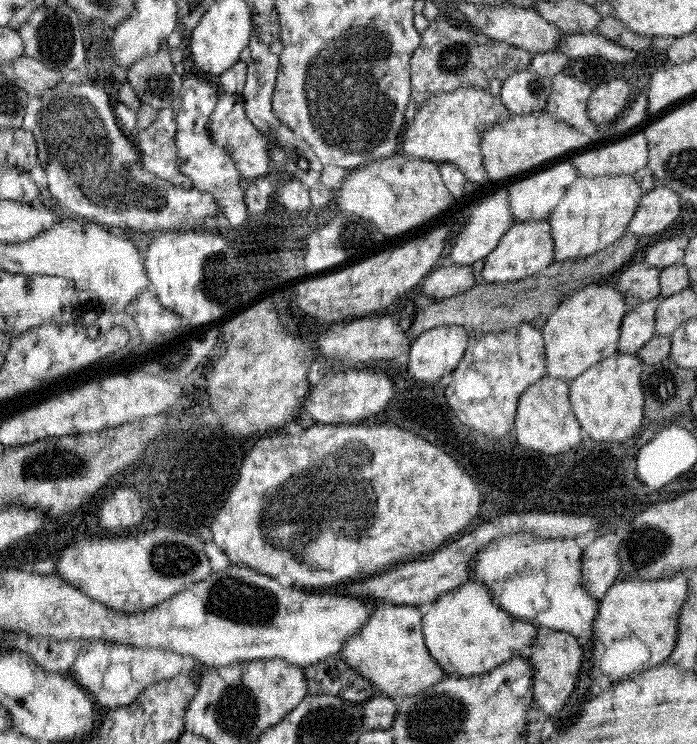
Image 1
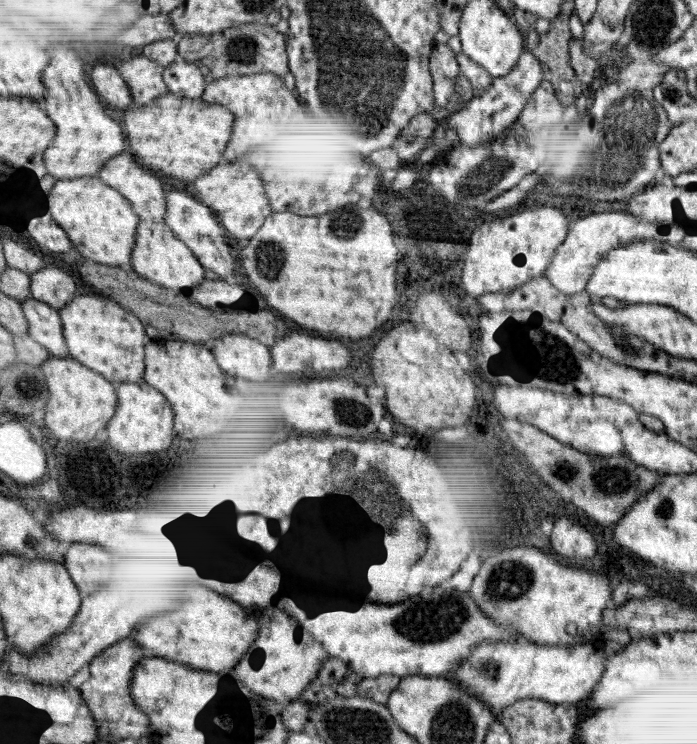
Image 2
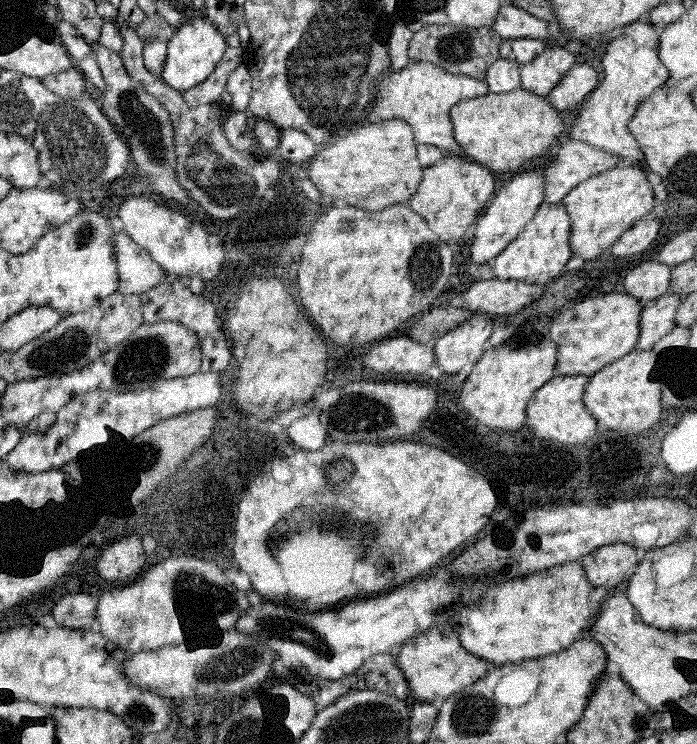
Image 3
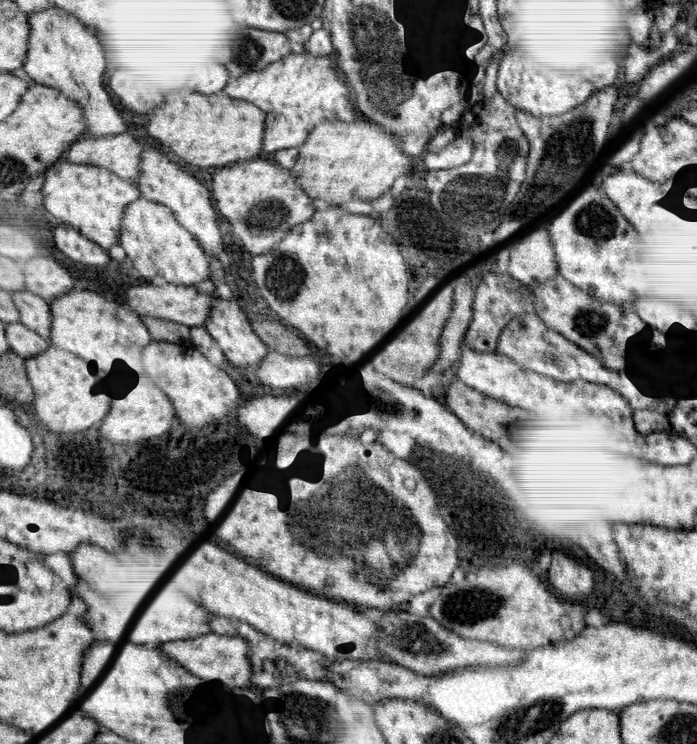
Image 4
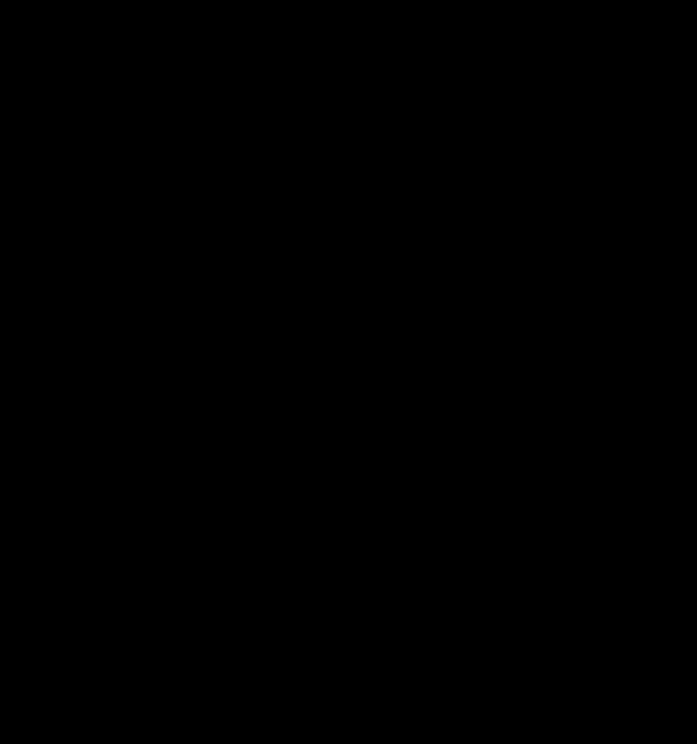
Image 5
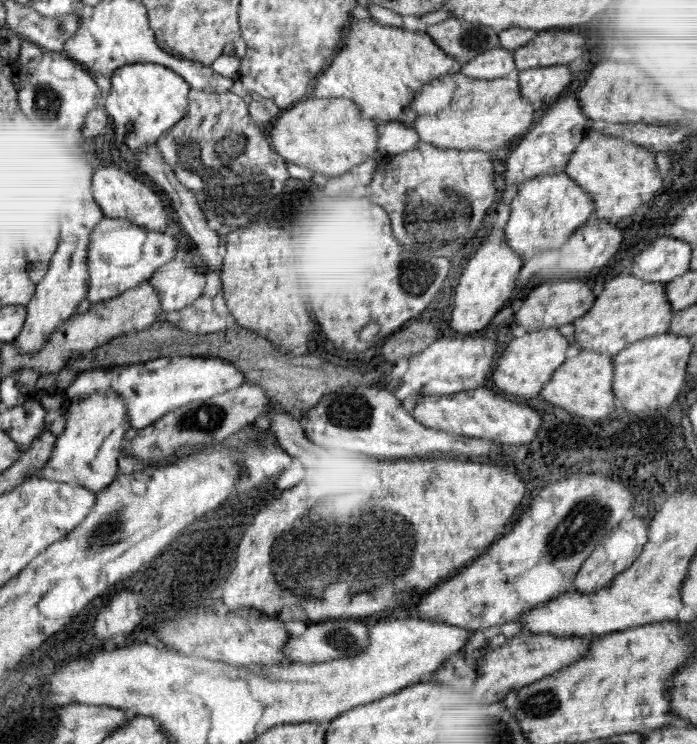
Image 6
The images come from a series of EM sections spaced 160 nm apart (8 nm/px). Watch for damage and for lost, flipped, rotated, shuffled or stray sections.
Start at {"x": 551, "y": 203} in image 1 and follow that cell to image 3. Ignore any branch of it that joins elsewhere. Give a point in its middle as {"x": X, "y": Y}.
{"x": 576, "y": 161}

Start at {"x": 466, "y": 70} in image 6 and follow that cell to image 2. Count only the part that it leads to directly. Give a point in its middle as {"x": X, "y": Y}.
{"x": 183, "y": 79}

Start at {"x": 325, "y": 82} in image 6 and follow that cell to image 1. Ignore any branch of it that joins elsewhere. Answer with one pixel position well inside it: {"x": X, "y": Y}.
{"x": 450, "y": 127}

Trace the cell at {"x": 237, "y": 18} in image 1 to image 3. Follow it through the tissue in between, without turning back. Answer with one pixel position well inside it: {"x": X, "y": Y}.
{"x": 194, "y": 51}

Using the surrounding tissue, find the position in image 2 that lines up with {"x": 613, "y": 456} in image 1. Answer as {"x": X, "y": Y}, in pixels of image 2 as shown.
{"x": 79, "y": 464}

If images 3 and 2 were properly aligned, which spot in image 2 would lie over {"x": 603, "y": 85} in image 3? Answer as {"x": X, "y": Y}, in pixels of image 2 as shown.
{"x": 93, "y": 85}

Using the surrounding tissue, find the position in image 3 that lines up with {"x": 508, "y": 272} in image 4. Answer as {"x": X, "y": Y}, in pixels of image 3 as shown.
{"x": 176, "y": 283}

